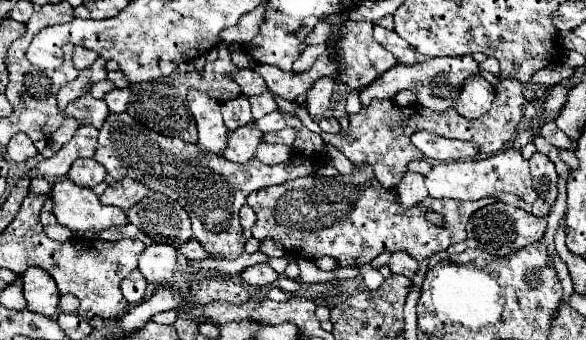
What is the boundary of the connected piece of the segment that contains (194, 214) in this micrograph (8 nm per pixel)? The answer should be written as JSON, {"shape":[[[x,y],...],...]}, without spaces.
{"shape":[[[111,113],[105,119],[99,129],[99,143],[93,159],[101,163],[113,179],[139,179],[149,185],[151,191],[159,191],[175,199],[189,213],[195,239],[203,249],[223,259],[237,259],[245,251],[243,247],[247,239],[243,237],[243,227],[239,223],[239,209],[245,205],[245,197],[251,191],[315,173],[315,159],[305,153],[295,153],[281,165],[263,165],[257,159],[241,165],[213,155],[197,143],[193,145],[177,137],[159,135],[127,113]]]}

